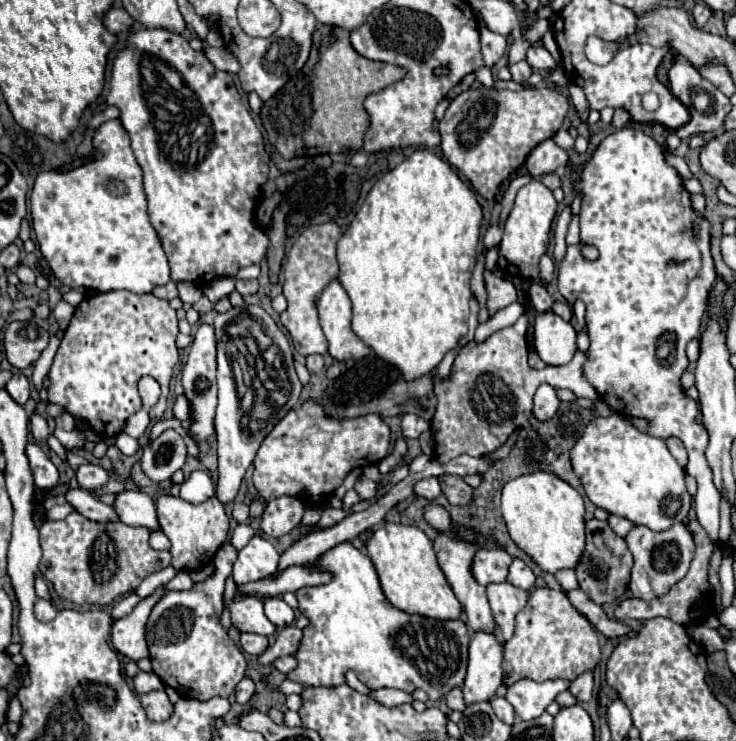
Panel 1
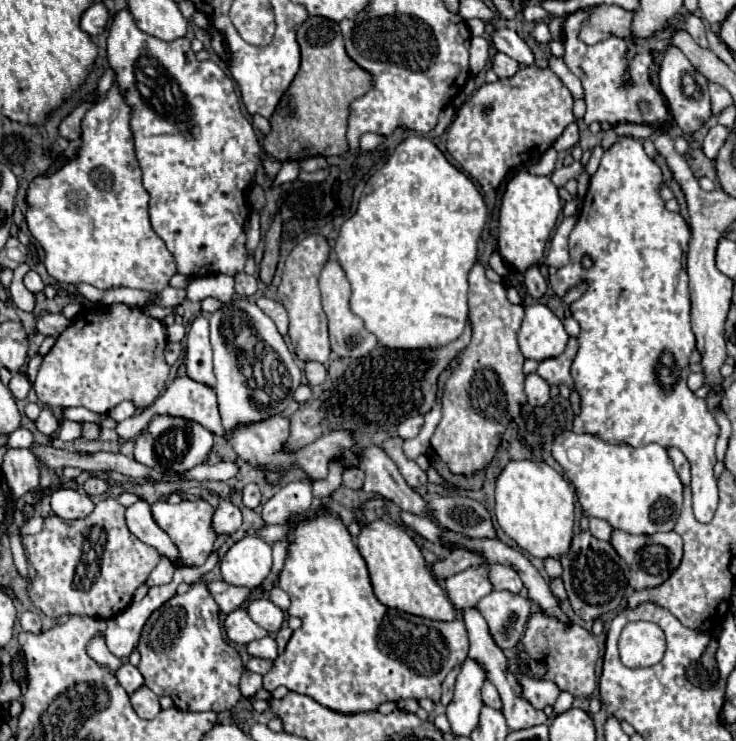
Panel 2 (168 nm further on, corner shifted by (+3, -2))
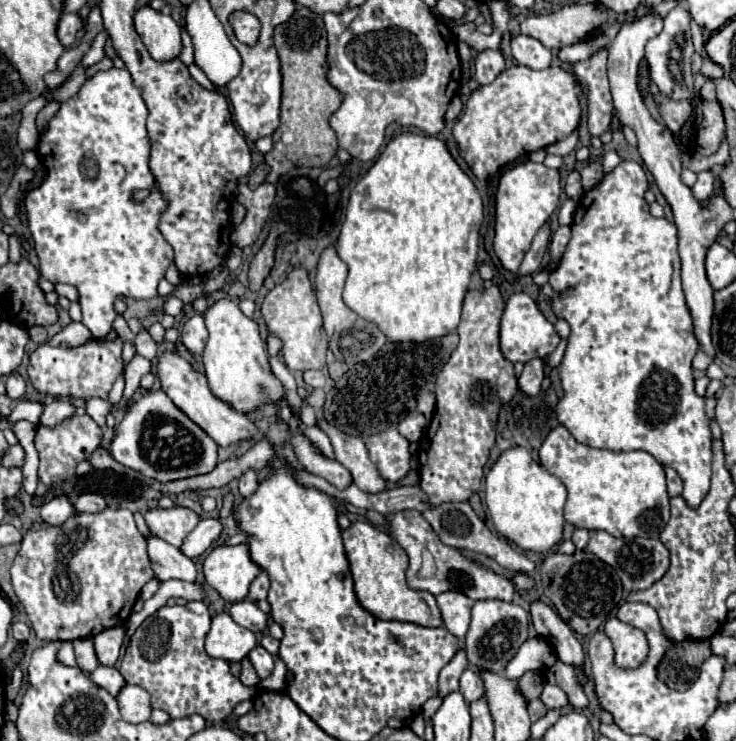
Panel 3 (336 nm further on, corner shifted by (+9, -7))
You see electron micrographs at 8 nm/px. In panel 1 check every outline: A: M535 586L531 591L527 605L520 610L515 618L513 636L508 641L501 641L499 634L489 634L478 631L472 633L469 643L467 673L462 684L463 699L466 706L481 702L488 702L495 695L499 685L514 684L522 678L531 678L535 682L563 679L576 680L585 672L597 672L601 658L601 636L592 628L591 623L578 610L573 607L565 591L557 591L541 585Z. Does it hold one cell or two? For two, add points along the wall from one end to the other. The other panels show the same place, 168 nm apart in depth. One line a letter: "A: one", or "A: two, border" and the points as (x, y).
A: two, border (503, 642), (501, 667), (504, 682)

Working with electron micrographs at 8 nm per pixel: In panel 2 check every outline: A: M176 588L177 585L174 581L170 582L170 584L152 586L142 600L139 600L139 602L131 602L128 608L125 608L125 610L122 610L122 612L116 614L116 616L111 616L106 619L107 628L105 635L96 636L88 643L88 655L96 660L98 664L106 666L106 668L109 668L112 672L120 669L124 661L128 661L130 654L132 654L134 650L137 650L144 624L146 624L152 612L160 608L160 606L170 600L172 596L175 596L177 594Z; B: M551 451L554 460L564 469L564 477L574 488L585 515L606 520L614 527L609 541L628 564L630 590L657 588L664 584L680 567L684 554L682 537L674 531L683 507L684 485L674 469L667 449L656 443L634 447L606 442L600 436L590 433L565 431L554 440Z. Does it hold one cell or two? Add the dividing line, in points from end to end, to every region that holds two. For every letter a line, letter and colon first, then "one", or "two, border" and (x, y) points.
A: two, border (103, 635), (105, 645), (117, 657), (124, 660)
B: two, border (615, 529), (628, 531), (632, 534), (648, 535), (656, 532), (673, 531)

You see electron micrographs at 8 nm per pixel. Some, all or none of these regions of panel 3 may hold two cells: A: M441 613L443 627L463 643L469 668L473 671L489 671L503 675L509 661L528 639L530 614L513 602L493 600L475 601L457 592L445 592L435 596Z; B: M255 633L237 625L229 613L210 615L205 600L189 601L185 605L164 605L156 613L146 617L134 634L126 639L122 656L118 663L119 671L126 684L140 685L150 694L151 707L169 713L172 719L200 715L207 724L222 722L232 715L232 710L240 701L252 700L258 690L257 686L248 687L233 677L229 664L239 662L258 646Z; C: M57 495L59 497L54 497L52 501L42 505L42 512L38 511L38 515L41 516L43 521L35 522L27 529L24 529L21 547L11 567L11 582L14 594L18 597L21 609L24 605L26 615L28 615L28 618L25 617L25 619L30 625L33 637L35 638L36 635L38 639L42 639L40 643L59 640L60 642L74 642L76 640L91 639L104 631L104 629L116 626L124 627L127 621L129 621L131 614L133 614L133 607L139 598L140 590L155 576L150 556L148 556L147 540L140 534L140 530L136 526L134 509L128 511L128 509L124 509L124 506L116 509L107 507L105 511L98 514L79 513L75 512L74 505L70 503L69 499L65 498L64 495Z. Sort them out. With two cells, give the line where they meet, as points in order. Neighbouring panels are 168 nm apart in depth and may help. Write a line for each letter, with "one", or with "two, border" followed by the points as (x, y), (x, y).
A: two, border (474, 602), (471, 606), (470, 620), (463, 643)
B: two, border (211, 616), (204, 637), (203, 649), (213, 659), (222, 659), (229, 663)
C: two, border (75, 512), (61, 524), (54, 525), (42, 521)

